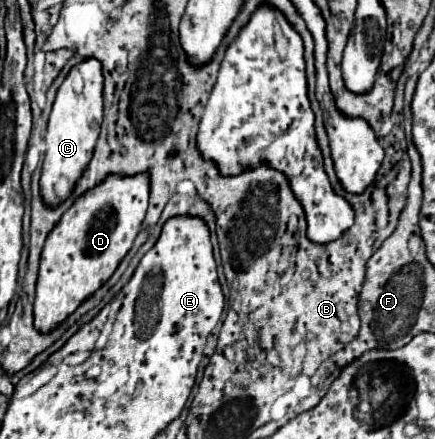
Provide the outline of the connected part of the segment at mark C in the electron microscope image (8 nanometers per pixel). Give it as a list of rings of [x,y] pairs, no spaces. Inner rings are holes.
[[[87,58],[67,74],[65,82],[57,90],[53,110],[49,116],[49,126],[45,134],[45,160],[41,172],[41,194],[51,206],[57,206],[63,198],[57,192],[57,182],[67,180],[71,186],[79,180],[85,166],[91,160],[95,140],[103,122],[103,70],[97,58]]]

